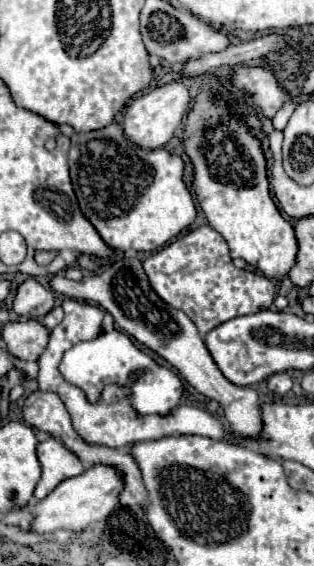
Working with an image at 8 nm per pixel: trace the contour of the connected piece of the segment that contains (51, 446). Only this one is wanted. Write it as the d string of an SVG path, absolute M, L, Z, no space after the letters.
M47 438L37 444L37 458L41 464L41 480L35 488L35 498L43 500L59 482L85 472L81 460L69 452L63 442Z

